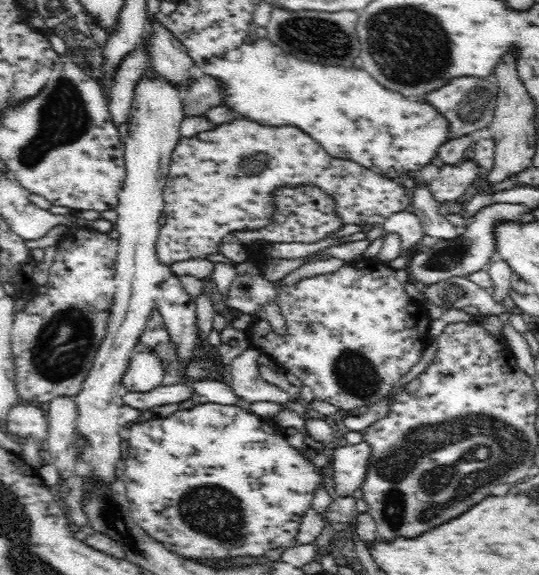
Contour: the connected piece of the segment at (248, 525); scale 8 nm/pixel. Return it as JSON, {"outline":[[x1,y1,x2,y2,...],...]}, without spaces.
{"outline":[[197,400,197,405,190,409,178,409,166,419,160,416,153,416,146,421,134,422,133,426,126,430,126,445,128,453,122,460,124,469,118,474,118,478,126,487,125,496,128,500,128,511,133,520,147,531,156,541,162,542,174,552,182,553,186,557,243,557,261,558,266,556,266,551,270,549,288,549,297,544,293,541,297,530,299,515,308,507,312,506,314,489,325,487,327,483,327,472,312,464,310,458,304,453,288,444,284,434,270,420,262,418,252,412,248,412,236,405,222,405,216,402,201,403]]}

